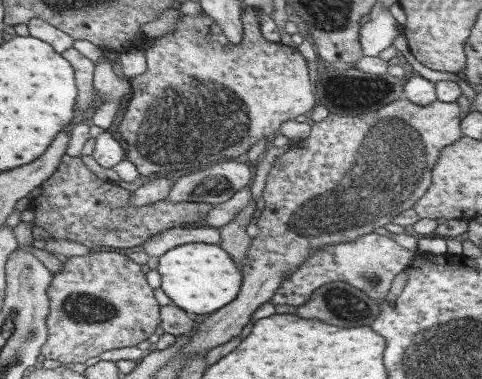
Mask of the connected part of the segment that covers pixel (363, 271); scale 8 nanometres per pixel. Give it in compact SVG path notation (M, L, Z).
M369 233L358 236L348 243L328 244L322 250L315 251L305 263L299 264L294 271L285 276L279 286L275 300L271 304L287 304L287 306L301 306L307 302L311 293L328 282L346 282L353 288L365 293L365 296L383 301L389 292L391 280L399 274L407 264L417 256L417 252L405 249L395 243L391 237Z

